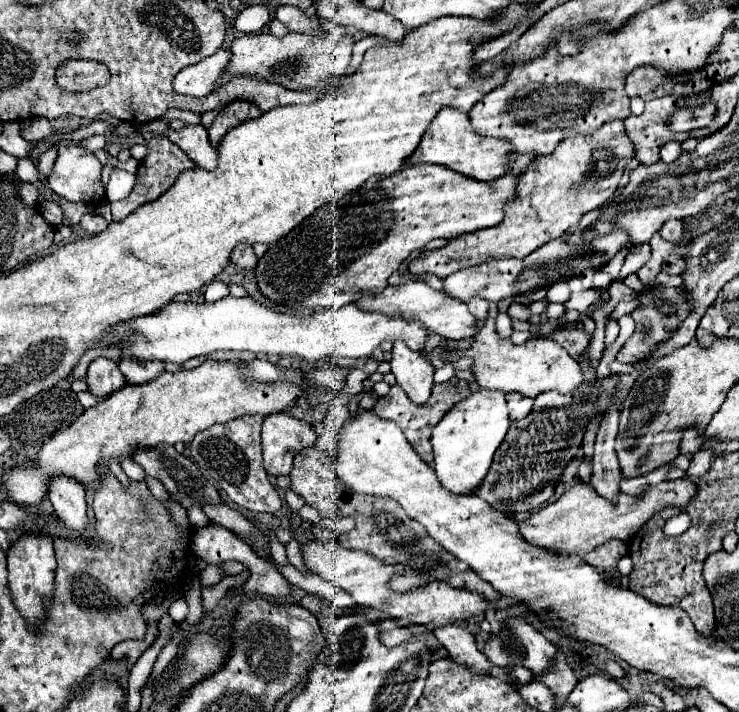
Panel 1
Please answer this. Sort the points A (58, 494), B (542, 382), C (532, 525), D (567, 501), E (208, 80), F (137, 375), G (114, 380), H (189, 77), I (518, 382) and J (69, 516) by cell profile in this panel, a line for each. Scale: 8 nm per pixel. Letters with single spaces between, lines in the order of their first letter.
A J
B I
C D
E H
F
G

